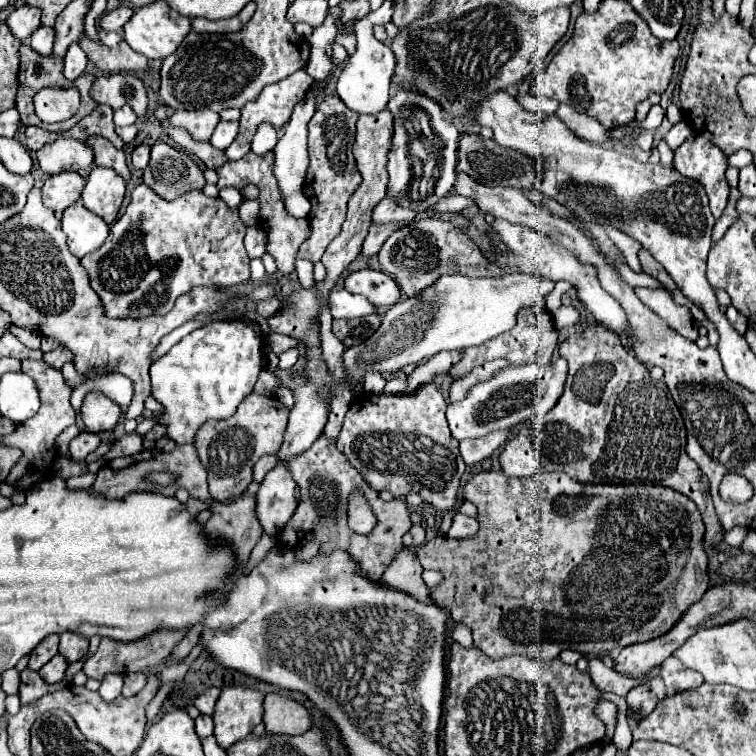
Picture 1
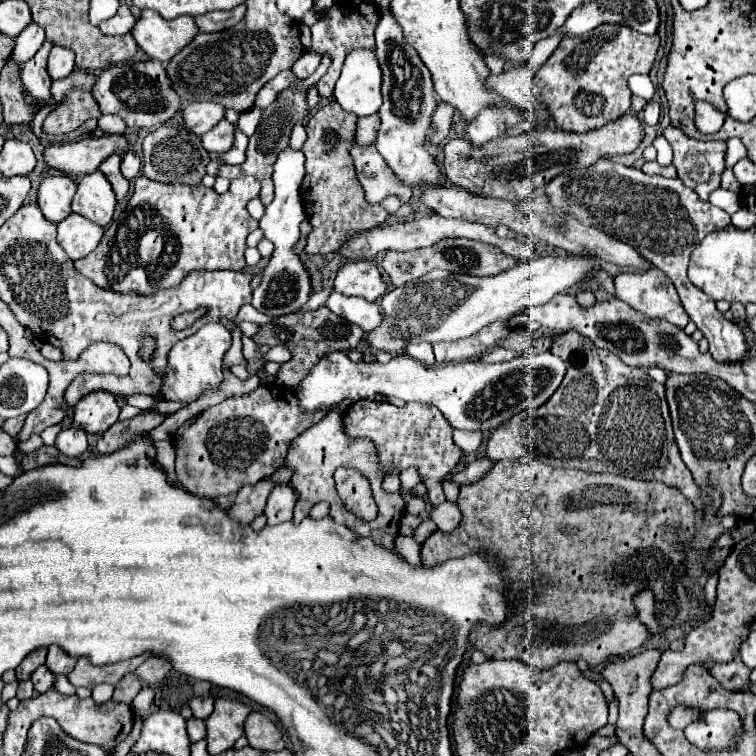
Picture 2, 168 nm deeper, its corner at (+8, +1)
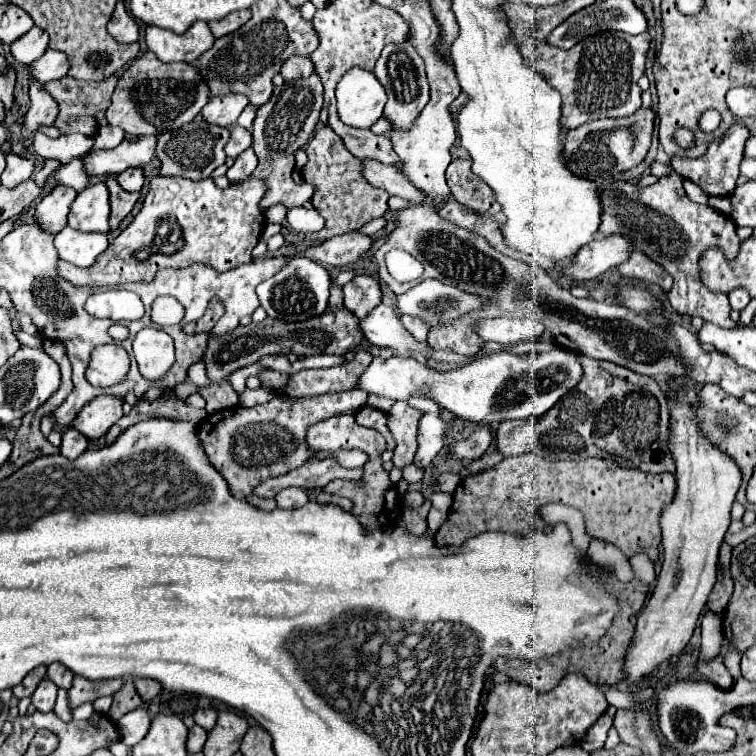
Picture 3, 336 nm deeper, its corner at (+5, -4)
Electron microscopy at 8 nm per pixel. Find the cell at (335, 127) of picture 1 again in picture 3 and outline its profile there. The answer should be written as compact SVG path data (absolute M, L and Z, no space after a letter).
M327 125L317 127L315 135L307 143L305 151L309 155L309 161L301 169L301 175L303 175L305 183L311 183L315 187L315 195L313 195L311 203L319 211L319 215L325 219L325 227L321 231L305 235L309 241L313 241L313 243L327 241L329 237L361 229L371 219L385 215L385 211L387 211L385 203L389 199L387 191L371 187L363 179L361 161L355 159L345 149L343 139L339 139L339 135L335 135L335 131L331 131L331 127L327 127Z

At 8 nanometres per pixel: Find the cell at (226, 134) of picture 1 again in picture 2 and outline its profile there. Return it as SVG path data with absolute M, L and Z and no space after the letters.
M222 120L220 124L216 124L212 130L208 130L204 136L202 136L202 144L208 152L214 152L214 154L224 154L232 148L234 144L234 130L236 126L230 124L228 120Z

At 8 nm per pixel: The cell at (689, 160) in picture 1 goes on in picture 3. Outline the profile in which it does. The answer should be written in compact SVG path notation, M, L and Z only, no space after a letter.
M735 125L731 127L721 139L715 139L711 145L709 145L709 151L697 159L689 159L689 157L673 157L673 169L681 175L681 177L687 177L691 179L693 183L697 183L707 195L731 195L731 191L735 189L735 183L737 183L737 177L739 177L739 163L743 159L743 147L745 147L745 141L749 137L749 131L747 127L743 125Z

